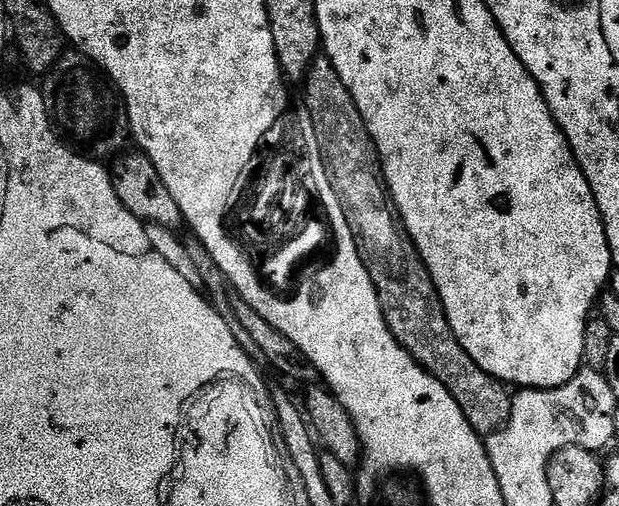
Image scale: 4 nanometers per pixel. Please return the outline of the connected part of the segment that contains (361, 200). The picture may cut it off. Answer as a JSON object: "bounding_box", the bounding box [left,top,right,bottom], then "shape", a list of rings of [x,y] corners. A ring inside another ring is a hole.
{"bounding_box":[303,56,513,434],"shape":[[[324,56],[314,58],[304,76],[304,86],[303,105],[313,121],[320,165],[327,172],[327,180],[347,216],[357,251],[375,284],[383,316],[395,340],[455,396],[459,408],[463,408],[463,416],[467,416],[477,434],[497,433],[509,421],[513,407],[510,391],[506,383],[483,372],[483,368],[467,356],[455,332],[451,332],[439,292],[389,194],[377,146],[371,132],[367,132],[367,124],[351,92],[347,92],[343,80],[339,80],[335,64]]]}

